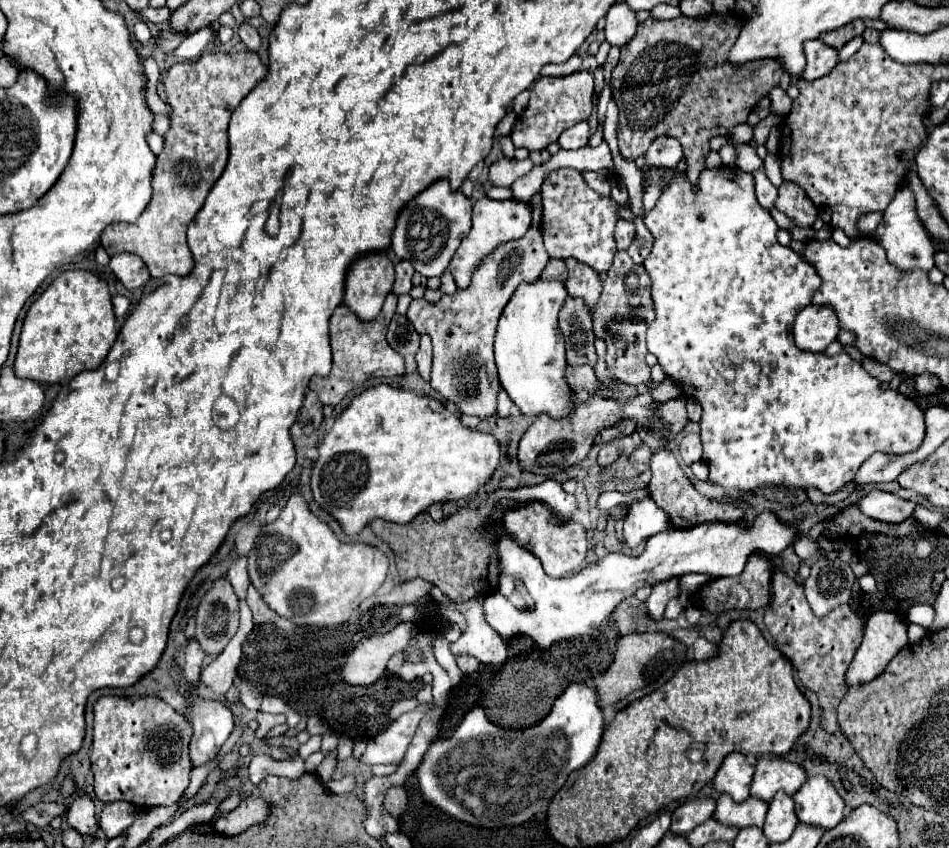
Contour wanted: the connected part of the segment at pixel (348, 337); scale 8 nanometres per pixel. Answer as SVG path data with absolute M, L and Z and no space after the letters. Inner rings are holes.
M393 293L387 295L385 305L381 313L371 321L363 323L353 315L345 305L337 307L331 317L331 349L333 349L333 369L327 377L313 377L309 383L309 389L313 389L323 405L339 405L343 397L363 385L371 377L391 377L391 375L403 375L405 363L403 357L393 351L385 339L389 321L395 313L397 297Z

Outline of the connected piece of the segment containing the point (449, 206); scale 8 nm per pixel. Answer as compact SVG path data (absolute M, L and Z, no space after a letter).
M435 181L429 189L421 191L397 217L391 249L403 261L409 261L423 277L441 277L447 269L461 239L471 229L471 201L461 191L451 191L449 183Z

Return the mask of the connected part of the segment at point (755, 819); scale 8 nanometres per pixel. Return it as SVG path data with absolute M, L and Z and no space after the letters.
M721 795L717 799L717 811L713 817L725 825L735 825L739 829L749 827L749 825L763 827L765 815L769 809L767 805L769 805L769 801L761 801L755 797L749 797L741 803L735 803L729 795Z

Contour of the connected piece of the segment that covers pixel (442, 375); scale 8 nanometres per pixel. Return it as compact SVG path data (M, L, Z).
M531 227L521 239L497 247L473 273L473 283L465 291L443 295L439 303L425 299L411 301L411 325L417 333L427 333L433 341L433 371L431 387L453 403L463 415L477 415L489 419L497 415L499 377L493 359L493 337L497 321L513 291L521 281L539 277L549 261L543 247L541 231Z

